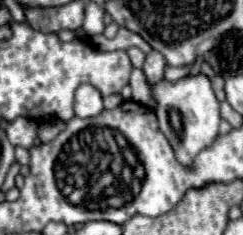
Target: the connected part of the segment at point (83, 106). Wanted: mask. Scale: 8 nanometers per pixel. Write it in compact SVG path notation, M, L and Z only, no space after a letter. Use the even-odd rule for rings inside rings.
M81 84L75 92L75 116L79 118L91 118L103 112L103 102L101 102L101 94L97 88L93 88L91 84Z

